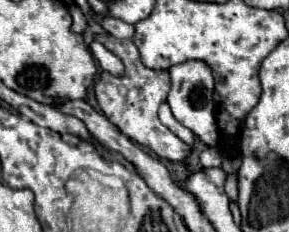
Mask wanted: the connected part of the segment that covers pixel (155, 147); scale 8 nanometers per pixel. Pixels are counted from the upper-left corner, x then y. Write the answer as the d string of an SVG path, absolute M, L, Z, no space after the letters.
M103 33L103 35L97 35L95 41L105 45L125 65L125 73L121 77L115 77L107 71L101 71L99 81L95 83L95 97L97 97L97 103L99 103L101 111L105 113L105 117L113 125L117 125L119 131L123 131L129 139L151 149L157 157L183 163L189 157L191 147L187 143L183 143L175 133L171 133L157 117L159 105L167 99L167 93L169 93L169 85L171 85L169 73L147 69L141 63L141 59L137 55L137 47L133 45L131 39L115 39L109 33Z

